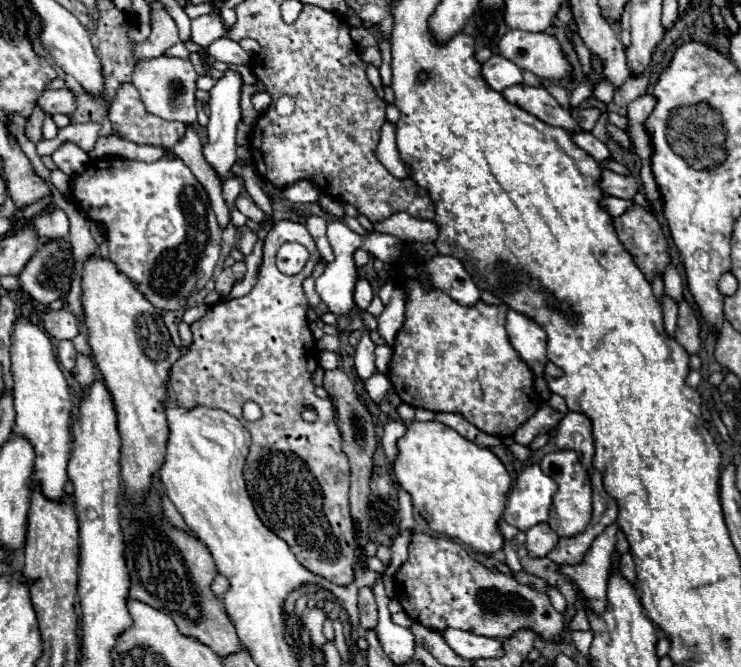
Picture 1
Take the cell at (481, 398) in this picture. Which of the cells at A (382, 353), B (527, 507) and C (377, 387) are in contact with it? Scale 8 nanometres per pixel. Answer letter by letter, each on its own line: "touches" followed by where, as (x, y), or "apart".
A: touches (390, 360)
B: apart
C: touches (390, 381)

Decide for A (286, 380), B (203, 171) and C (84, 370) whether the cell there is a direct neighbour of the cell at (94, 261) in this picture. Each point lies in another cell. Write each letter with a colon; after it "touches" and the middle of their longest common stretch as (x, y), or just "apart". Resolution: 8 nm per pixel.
A: touches (169, 372)
B: apart
C: touches (96, 366)

